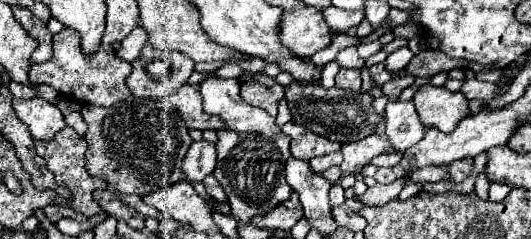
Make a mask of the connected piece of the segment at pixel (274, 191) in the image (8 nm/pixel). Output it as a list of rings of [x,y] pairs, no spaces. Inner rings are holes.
[[[207,73],[207,77],[199,83],[203,109],[211,115],[219,115],[227,125],[227,129],[217,131],[219,141],[215,143],[215,147],[219,163],[213,171],[213,177],[225,189],[235,219],[249,223],[253,215],[267,213],[275,205],[283,203],[293,191],[287,185],[283,173],[283,165],[291,157],[291,137],[277,127],[275,119],[267,115],[267,111],[247,105],[239,93],[239,87],[241,83],[237,79],[225,81],[215,73]]]

